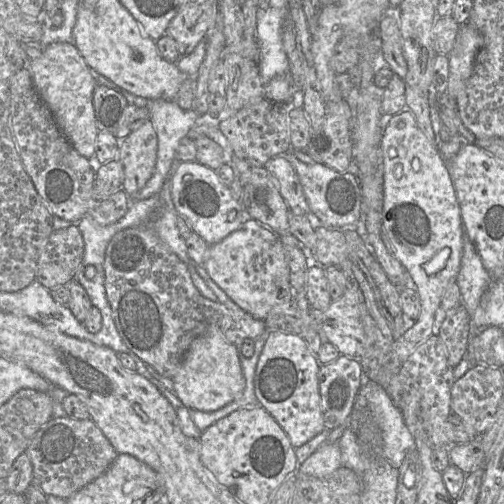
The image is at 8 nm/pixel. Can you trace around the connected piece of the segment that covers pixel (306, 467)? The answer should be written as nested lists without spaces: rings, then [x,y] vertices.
[[[322,443],[314,453],[298,465],[296,473],[321,478],[333,473],[341,466],[338,443]]]

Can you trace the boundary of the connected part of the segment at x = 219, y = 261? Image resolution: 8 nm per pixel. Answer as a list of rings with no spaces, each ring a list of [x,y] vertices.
[[[249,219],[223,240],[210,245],[203,267],[210,278],[234,303],[253,317],[263,321],[275,306],[293,300],[289,266],[280,236],[254,219]]]

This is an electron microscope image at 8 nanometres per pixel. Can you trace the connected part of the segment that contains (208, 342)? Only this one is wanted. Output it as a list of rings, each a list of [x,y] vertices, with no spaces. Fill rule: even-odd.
[[[209,325],[184,355],[181,366],[172,378],[174,393],[189,409],[214,412],[235,400],[245,388],[245,378],[234,344],[229,343],[217,325]]]

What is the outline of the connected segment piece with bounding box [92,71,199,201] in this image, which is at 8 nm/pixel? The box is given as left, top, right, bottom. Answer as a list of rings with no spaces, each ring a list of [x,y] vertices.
[[[93,71],[92,74],[94,75],[95,80],[98,84],[104,85],[121,93],[127,100],[128,104],[133,104],[138,107],[146,107],[148,109],[149,120],[152,122],[158,138],[156,165],[151,178],[137,194],[130,196],[130,201],[139,201],[158,194],[163,186],[164,181],[174,170],[174,164],[176,162],[175,154],[181,139],[187,136],[189,131],[194,127],[199,114],[194,109],[183,110],[179,107],[175,100],[148,99],[136,96],[121,88],[105,76]]]

